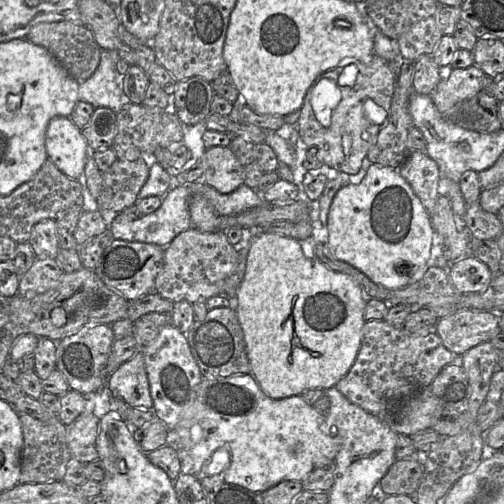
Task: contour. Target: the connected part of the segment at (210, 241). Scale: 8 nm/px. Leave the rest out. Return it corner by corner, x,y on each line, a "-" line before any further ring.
194,227
178,234
165,248
162,267
155,279
154,292
172,302
187,301
192,305
223,293
223,285
238,261
238,248
230,244
223,231
201,232

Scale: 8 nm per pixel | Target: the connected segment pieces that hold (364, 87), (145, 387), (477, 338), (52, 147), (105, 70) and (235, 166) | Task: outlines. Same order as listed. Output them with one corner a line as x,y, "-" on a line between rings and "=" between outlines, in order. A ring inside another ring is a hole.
375,55
369,64
363,64
355,58
346,57
338,66
322,74
315,84
307,91
304,103
300,109
299,120
296,124
300,138
307,150
315,150
315,155
327,167
327,173
332,175
354,175
366,164
367,154
375,144
381,128
386,124
396,82
397,69
385,59
-
354,64
363,76
363,83
355,87
338,85
338,77
343,68
=
141,351
110,374
107,387
113,397
123,400
133,408
151,409
153,406
144,355
=
479,309
457,311
439,318
435,325
443,345
457,356
489,341
500,331
498,313
=
69,117
50,120
45,136
48,159
68,178
77,180
84,174
89,146
=
102,50
95,72
79,83
79,100
91,104
95,109
106,107
116,114
126,102
123,90
116,82
115,62
108,51
=
214,146
204,153
202,181
219,193
228,194
244,184
244,166
229,147

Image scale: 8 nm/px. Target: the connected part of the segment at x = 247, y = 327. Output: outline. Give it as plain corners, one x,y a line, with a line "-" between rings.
248,232
245,274
233,300
251,374
270,398
335,387
352,367
366,322
365,294
349,275
329,269
317,257
307,258
298,240
275,233

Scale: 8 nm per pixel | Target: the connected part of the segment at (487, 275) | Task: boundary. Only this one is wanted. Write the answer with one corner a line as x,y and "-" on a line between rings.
465,256
450,263
448,274
456,290
462,294
484,291
494,276
475,256

